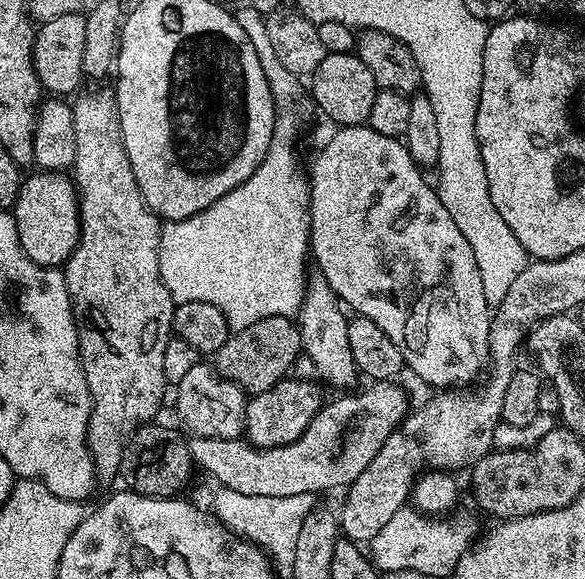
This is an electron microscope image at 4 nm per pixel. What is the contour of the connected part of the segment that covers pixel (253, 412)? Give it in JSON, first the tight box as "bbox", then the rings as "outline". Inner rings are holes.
{"bbox":[244,377,323,450],"outline":[[[294,377],[283,378],[272,388],[268,388],[268,392],[255,394],[247,401],[244,438],[250,445],[267,450],[284,444],[292,444],[304,433],[308,424],[312,424],[314,417],[322,411],[323,387],[317,381],[314,381],[315,383],[301,382],[300,379]]]}

